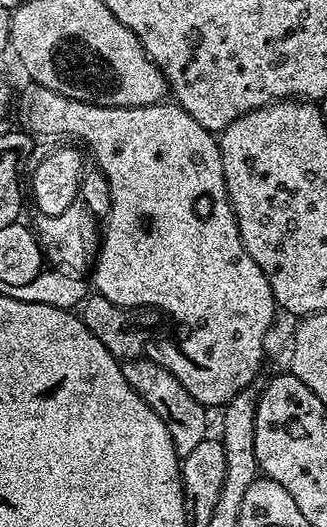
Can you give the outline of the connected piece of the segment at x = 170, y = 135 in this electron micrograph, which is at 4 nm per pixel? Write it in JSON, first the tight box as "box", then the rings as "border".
{"box":[16,82,276,408],"border":[[[30,82],[22,90],[22,99],[19,102],[17,99],[16,108],[17,104],[22,126],[31,135],[67,134],[70,137],[67,139],[86,142],[85,149],[92,158],[94,153],[93,161],[106,176],[110,186],[110,212],[104,219],[104,233],[92,267],[93,289],[120,307],[155,306],[183,322],[188,329],[202,334],[202,342],[151,345],[149,357],[168,368],[207,408],[225,407],[241,390],[255,385],[254,377],[266,354],[266,333],[274,322],[276,303],[264,272],[260,272],[256,260],[248,256],[248,248],[242,243],[238,219],[226,195],[218,138],[170,100],[140,108],[97,106],[65,98],[52,92],[52,88]]]}

